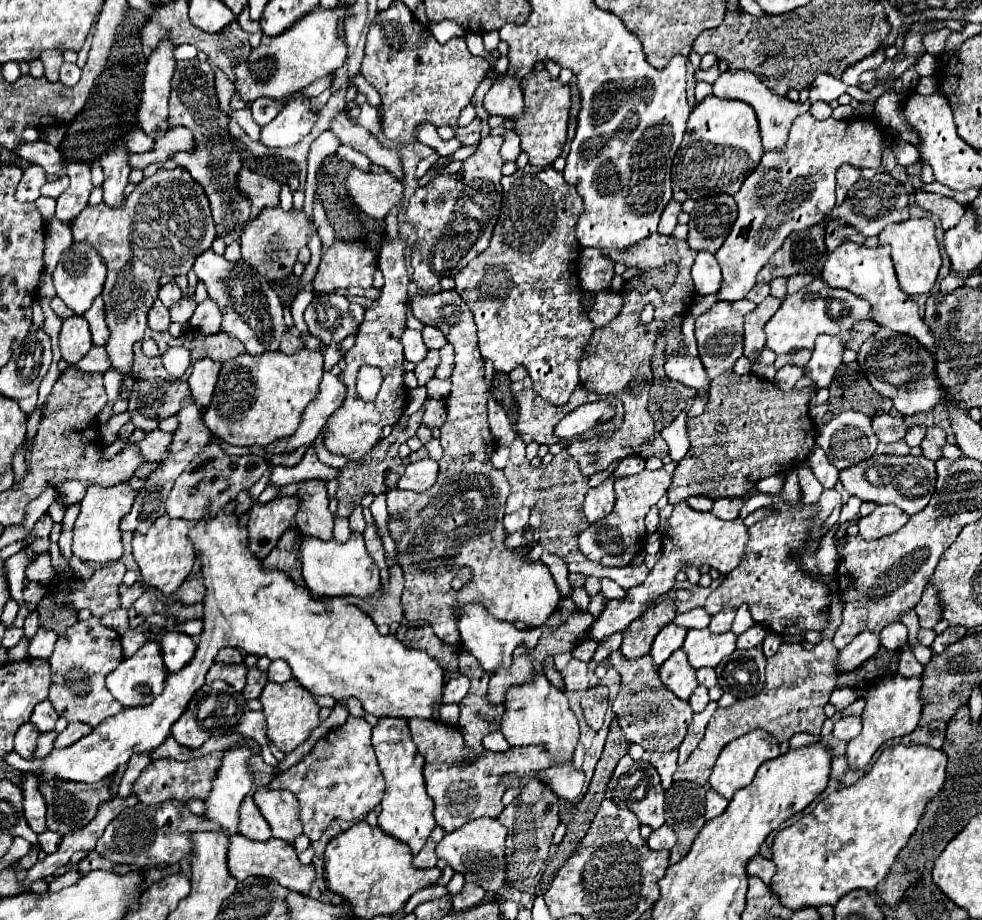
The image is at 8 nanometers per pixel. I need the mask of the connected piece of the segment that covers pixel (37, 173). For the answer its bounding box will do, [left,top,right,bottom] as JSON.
[15,164,45,202]

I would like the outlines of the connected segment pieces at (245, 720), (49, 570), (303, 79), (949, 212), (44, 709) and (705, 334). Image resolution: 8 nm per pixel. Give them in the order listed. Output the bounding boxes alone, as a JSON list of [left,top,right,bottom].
[[173,680,277,766],[27,552,55,584],[235,4,349,102],[915,190,965,230],[31,700,57,732],[695,300,755,380]]

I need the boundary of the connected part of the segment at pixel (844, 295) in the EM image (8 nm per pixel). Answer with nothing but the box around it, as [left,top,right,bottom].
[765,278,871,354]

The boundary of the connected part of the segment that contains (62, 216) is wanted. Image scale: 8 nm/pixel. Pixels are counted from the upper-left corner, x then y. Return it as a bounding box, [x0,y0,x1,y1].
[55,162,91,222]

